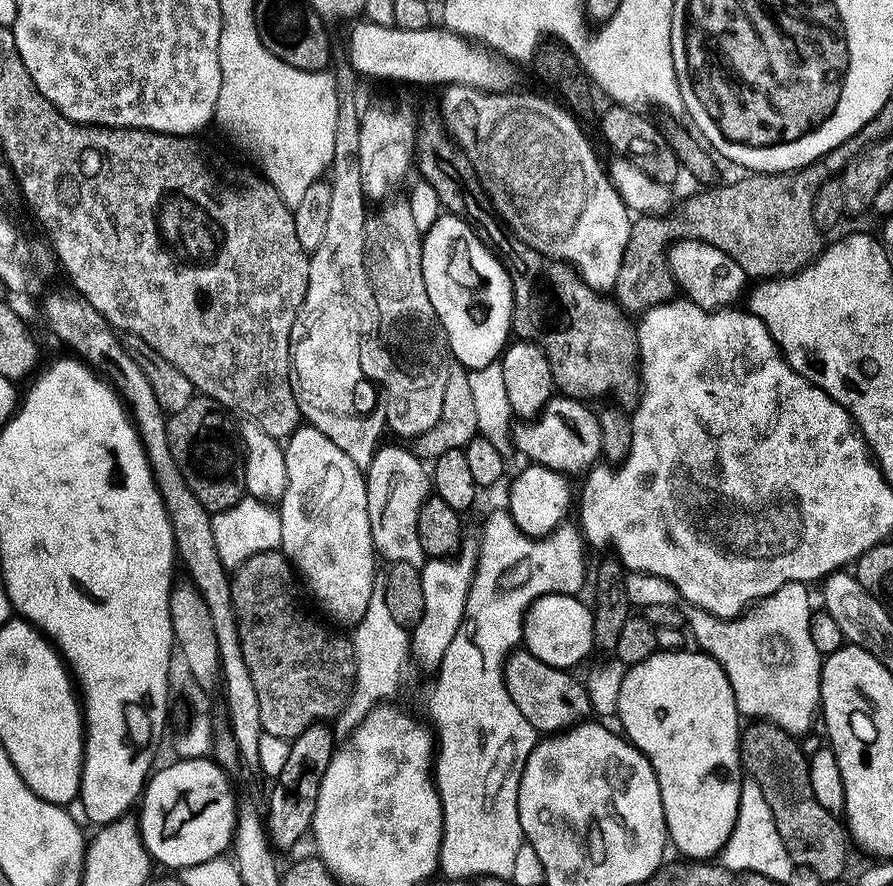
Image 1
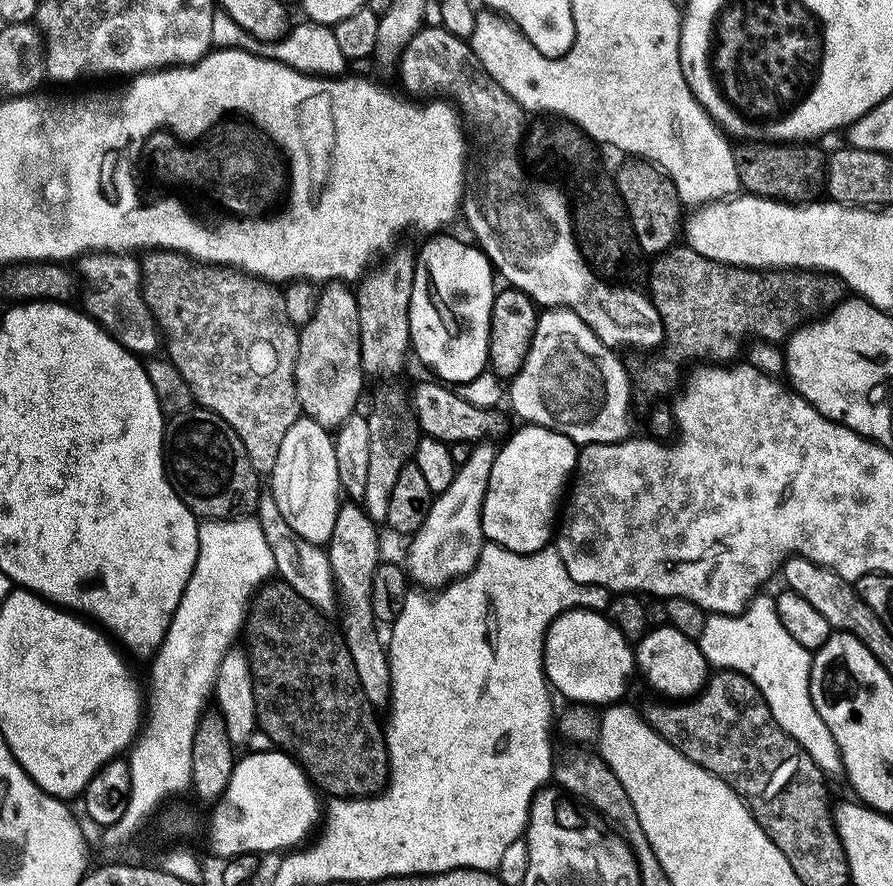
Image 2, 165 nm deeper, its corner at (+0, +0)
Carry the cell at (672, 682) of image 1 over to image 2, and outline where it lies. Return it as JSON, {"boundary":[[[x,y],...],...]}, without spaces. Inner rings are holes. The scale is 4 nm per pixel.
{"boundary":[[[674,627],[649,631],[635,649],[639,675],[648,679],[648,684],[657,692],[657,697],[672,702],[687,702],[703,693],[710,679],[710,665],[702,654],[697,641],[686,638]]]}

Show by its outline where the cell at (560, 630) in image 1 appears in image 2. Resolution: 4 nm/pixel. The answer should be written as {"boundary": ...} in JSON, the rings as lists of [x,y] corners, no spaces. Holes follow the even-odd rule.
{"boundary":[[[575,610],[563,613],[552,625],[549,626],[548,637],[545,642],[544,674],[549,685],[557,693],[561,692],[566,701],[575,704],[601,706],[615,706],[625,699],[628,692],[628,683],[638,672],[636,653],[633,645],[625,638],[607,615],[589,610]]]}

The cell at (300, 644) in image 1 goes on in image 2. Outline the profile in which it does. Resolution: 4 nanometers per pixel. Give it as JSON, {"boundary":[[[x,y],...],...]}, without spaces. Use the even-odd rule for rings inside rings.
{"boundary":[[[269,582],[256,593],[246,621],[246,636],[248,632],[248,661],[252,667],[252,681],[254,682],[254,698],[256,699],[256,722],[259,731],[264,732],[272,739],[273,745],[279,751],[291,756],[305,772],[308,773],[313,785],[321,793],[329,792],[329,797],[341,800],[367,800],[380,795],[388,786],[390,769],[388,766],[388,742],[385,729],[376,721],[377,709],[373,708],[370,698],[366,698],[366,690],[358,678],[358,670],[354,666],[354,658],[350,654],[347,643],[342,639],[341,633],[336,632],[328,625],[329,617],[319,612],[302,594],[295,592],[290,585],[283,582]]]}

